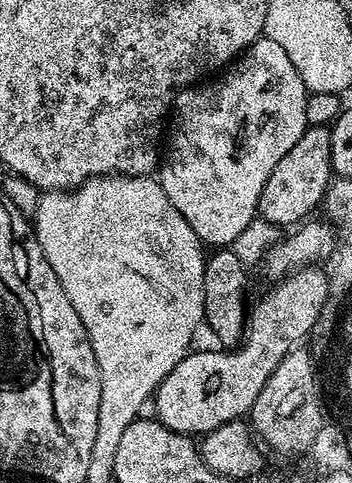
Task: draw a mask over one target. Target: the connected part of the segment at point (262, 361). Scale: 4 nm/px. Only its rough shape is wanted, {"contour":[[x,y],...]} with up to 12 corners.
{"contour":[[319,265],[254,308],[238,347],[195,349],[153,396],[202,437],[242,420],[281,357],[318,324]]}

